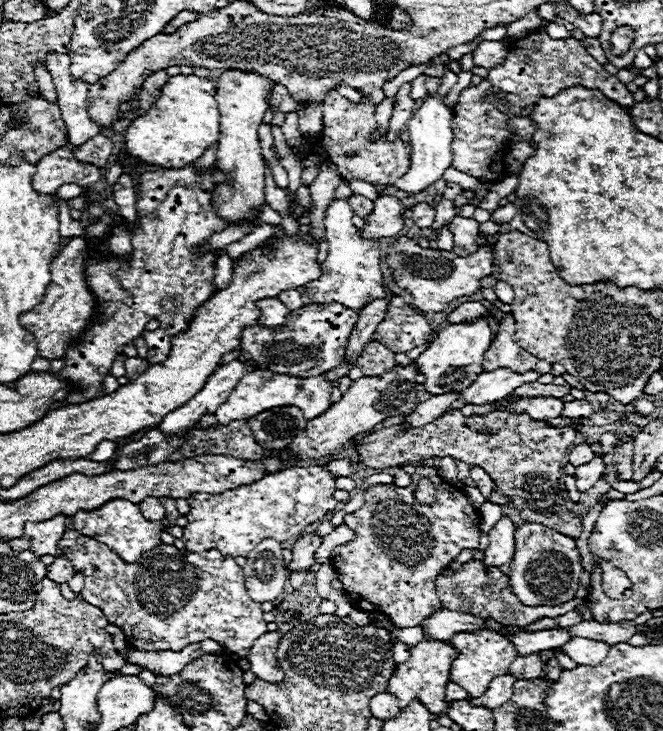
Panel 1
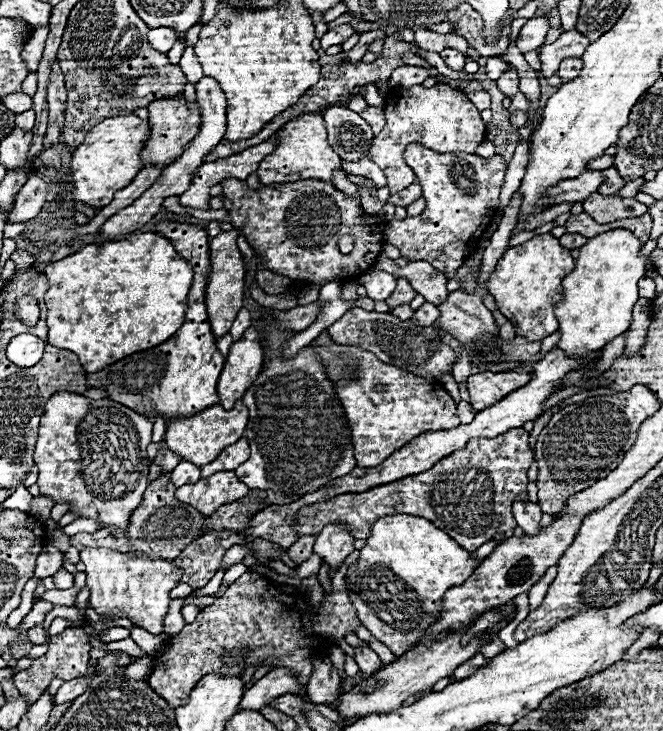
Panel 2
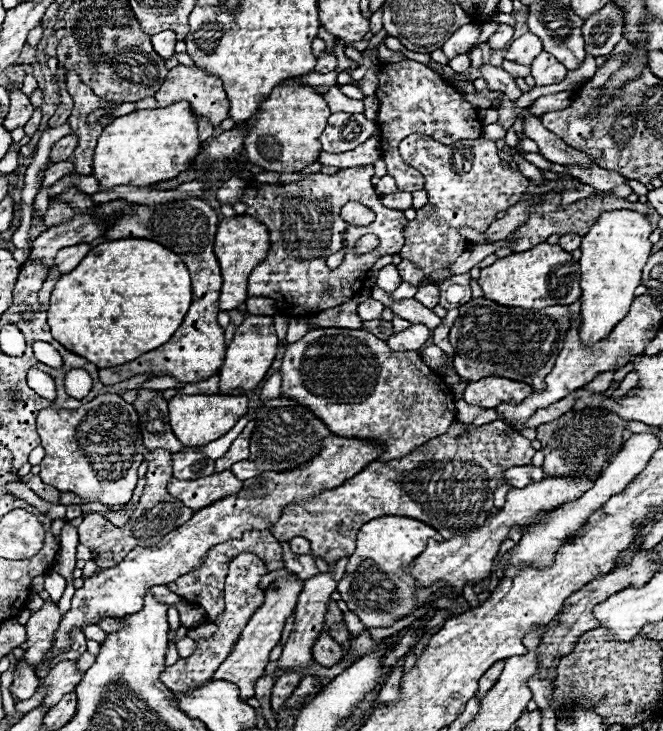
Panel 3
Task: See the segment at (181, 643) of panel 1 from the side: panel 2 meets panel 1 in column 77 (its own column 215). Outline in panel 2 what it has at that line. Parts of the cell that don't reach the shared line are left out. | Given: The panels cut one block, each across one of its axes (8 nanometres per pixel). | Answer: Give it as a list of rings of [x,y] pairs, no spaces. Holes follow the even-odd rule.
[[[222,530],[196,538],[178,558],[174,558],[174,564],[184,570],[182,582],[188,582],[194,590],[206,586],[218,570],[220,556],[224,556],[232,544],[244,544],[244,536]]]

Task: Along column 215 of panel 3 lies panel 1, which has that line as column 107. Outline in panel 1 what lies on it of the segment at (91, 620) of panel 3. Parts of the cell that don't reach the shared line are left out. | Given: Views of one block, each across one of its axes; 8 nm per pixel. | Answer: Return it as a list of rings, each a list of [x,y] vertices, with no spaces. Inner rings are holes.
[[[110,500],[102,508],[96,508],[94,512],[76,512],[72,518],[72,528],[110,546],[126,564],[134,564],[144,552],[162,544],[160,522],[146,520],[140,514],[138,504],[132,504],[128,500]]]

